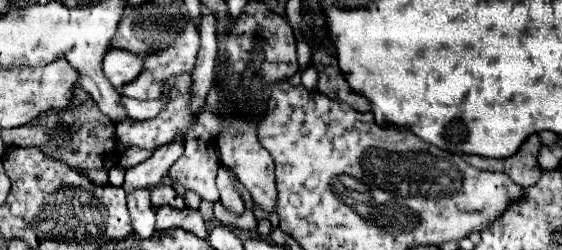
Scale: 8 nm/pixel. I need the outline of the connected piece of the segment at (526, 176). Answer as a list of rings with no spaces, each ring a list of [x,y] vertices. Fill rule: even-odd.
[[[534,134],[530,136],[530,140],[526,140],[526,144],[522,144],[522,148],[514,156],[506,160],[494,160],[484,156],[464,156],[464,160],[468,160],[468,164],[474,164],[474,168],[482,168],[490,172],[506,172],[510,180],[528,188],[534,186],[542,176],[542,168],[538,164],[540,148],[542,148],[540,136]]]

